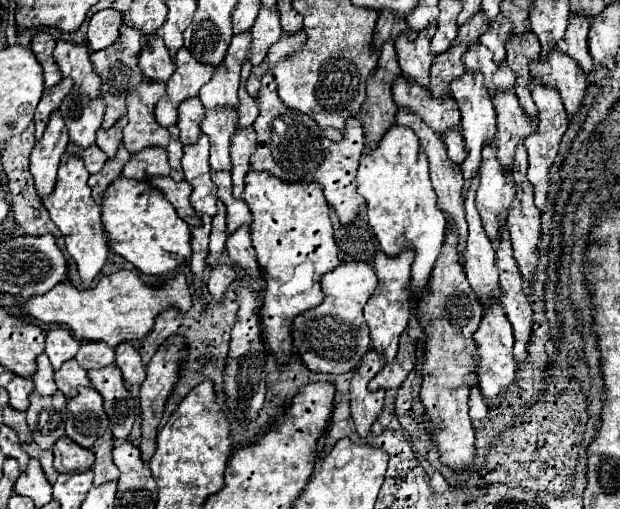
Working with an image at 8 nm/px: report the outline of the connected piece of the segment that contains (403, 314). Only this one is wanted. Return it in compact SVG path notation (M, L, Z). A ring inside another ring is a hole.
M383 252L375 254L375 272L379 278L377 290L365 304L365 320L371 330L371 344L373 348L387 360L393 362L397 354L397 344L399 336L407 328L409 322L409 308L407 306L407 296L409 296L409 278L411 278L411 264L413 264L413 252L401 252L395 258L385 256Z

